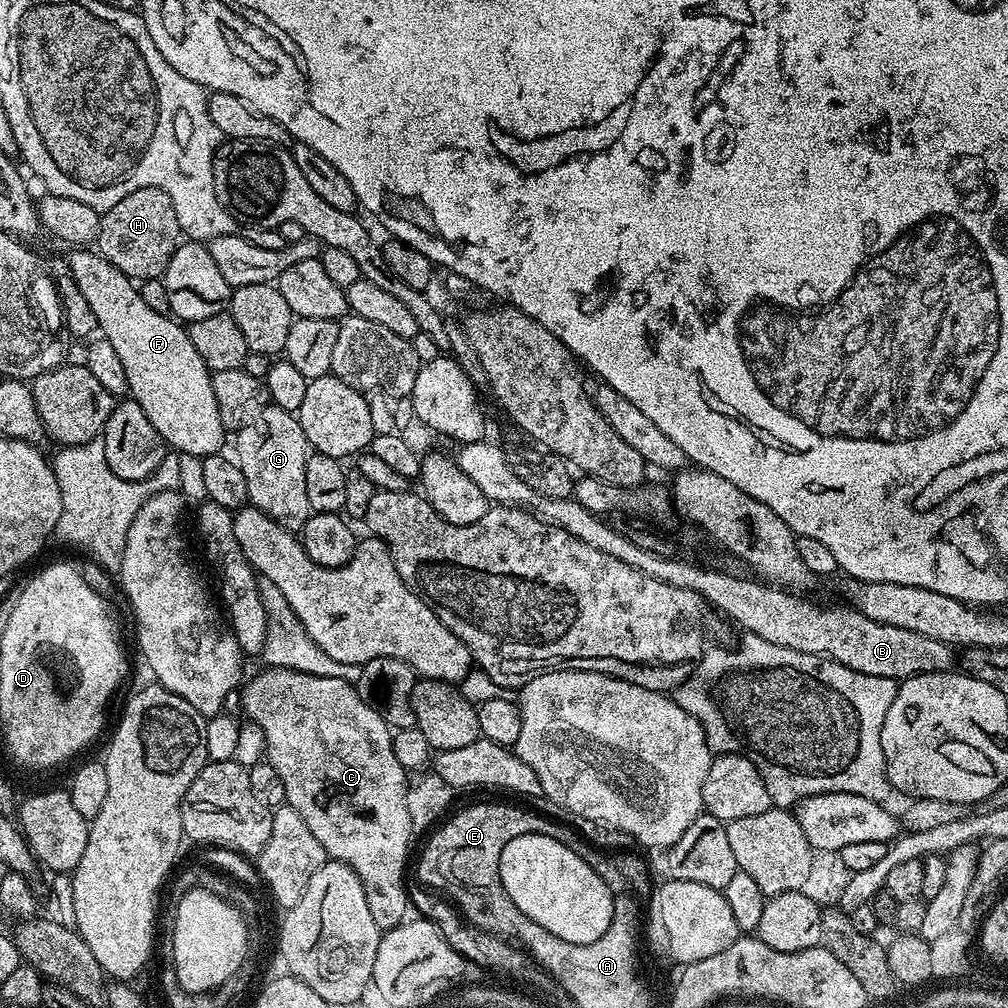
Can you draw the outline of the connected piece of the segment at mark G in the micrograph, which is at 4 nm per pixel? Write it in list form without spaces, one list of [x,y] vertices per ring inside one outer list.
[[[269,406],[252,424],[239,429],[235,459],[246,476],[248,504],[279,520],[289,530],[299,530],[307,522],[312,507],[306,498],[306,462],[310,445],[299,419],[293,413]]]

